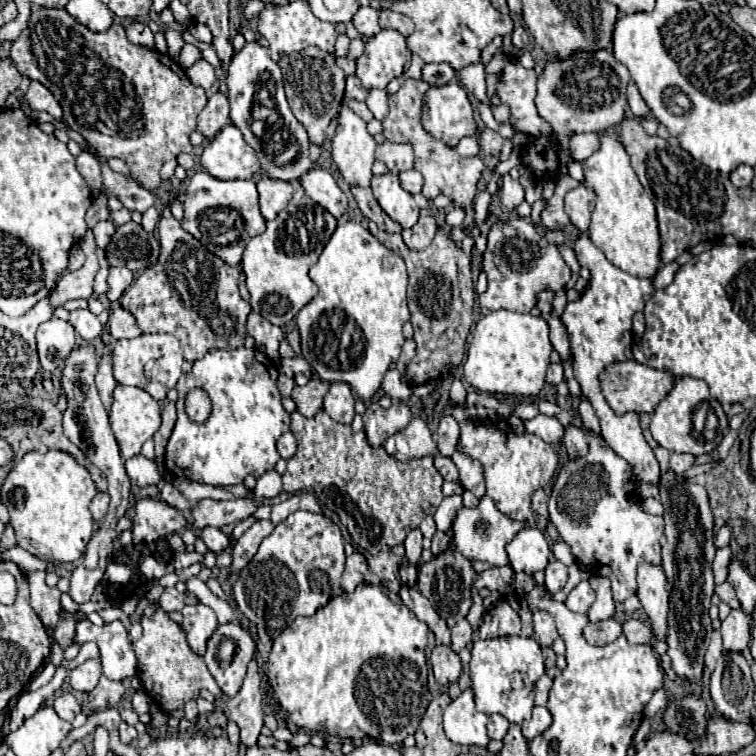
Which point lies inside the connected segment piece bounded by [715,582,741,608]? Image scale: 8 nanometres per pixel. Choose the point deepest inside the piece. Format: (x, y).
(725, 591)

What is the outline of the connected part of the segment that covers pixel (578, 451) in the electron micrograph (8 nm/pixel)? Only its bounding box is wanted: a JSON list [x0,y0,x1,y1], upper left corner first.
[561,426,589,458]

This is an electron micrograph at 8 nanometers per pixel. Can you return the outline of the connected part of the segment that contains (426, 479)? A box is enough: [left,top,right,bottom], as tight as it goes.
[283,410,444,554]

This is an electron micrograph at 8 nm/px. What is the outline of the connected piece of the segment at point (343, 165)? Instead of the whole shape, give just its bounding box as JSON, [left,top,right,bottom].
[331,106,377,188]

